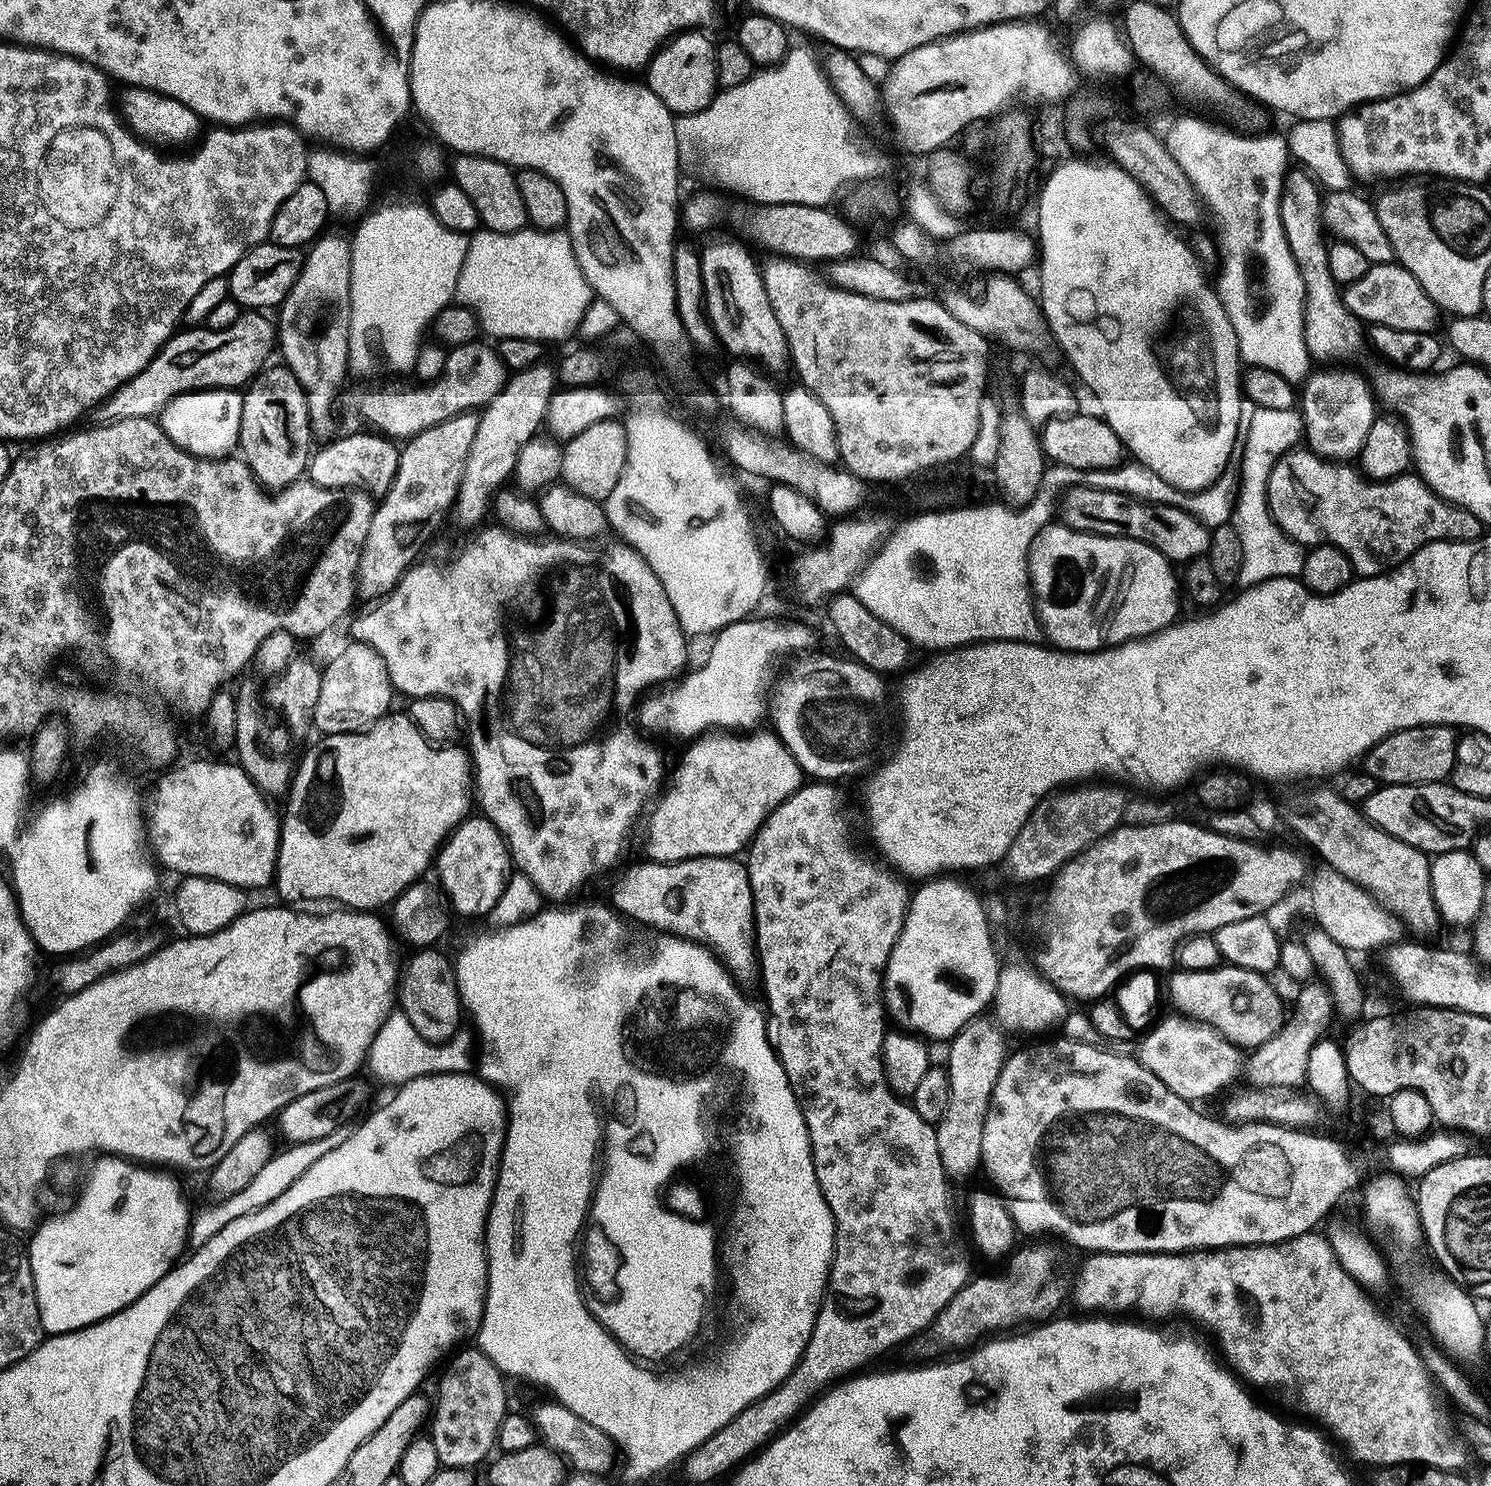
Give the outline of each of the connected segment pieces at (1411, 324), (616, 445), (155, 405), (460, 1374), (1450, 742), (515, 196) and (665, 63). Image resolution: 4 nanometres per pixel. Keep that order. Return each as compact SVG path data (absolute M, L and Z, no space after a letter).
M1398 262L1371 265L1366 277L1347 285L1342 295L1352 316L1371 327L1382 325L1392 330L1426 333L1436 330L1440 318L1436 304L1425 294L1418 280Z
M619 419L603 420L598 426L590 426L586 434L578 434L578 438L567 441L563 483L586 498L606 502L628 469L629 451L628 430Z
M256 310L245 311L235 322L234 326L221 332L212 332L207 326L192 328L189 332L177 331L172 341L163 348L150 362L142 377L144 384L143 415L158 418L166 410L166 406L175 396L185 396L188 392L205 390L240 390L252 383L258 373L269 363L268 355L278 344L278 328L275 323L267 320L267 315Z
M468 1347L451 1357L452 1365L440 1380L440 1393L436 1400L434 1396L430 1439L445 1469L476 1470L488 1455L491 1457L497 1451L500 1427L510 1415L504 1373L494 1366L494 1362L490 1362L488 1355L481 1352L479 1347Z
M1430 726L1402 730L1374 746L1363 761L1367 775L1376 779L1377 785L1386 784L1443 784L1451 781L1456 765L1456 751L1460 745L1457 729Z
M457 155L455 159L456 161L453 164L451 161L450 164L453 176L451 179L474 204L480 215L481 225L487 231L497 232L498 235L514 235L529 227L528 207L522 198L522 190L518 190L516 172L513 169L502 162L481 156Z
M700 30L673 36L653 58L646 69L646 86L676 116L693 116L705 112L718 92L716 78L715 43L704 37Z

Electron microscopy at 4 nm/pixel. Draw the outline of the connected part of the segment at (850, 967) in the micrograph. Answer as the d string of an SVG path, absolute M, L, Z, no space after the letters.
M808 782L808 783L805 783L805 785L804 785L804 787L802 787L802 788L799 788L799 790L798 790L798 791L797 791L797 792L796 792L796 793L795 793L795 794L794 794L794 795L792 795L792 796L791 796L791 797L790 797L790 799L789 799L789 800L787 800L787 802L786 802L786 803L784 803L784 805L782 805L782 807L781 807L781 808L779 808L779 809L778 809L778 811L776 811L776 812L773 812L773 813L772 813L772 815L771 815L771 816L769 816L769 818L768 818L768 820L767 820L767 821L766 821L766 823L765 823L765 824L764 824L764 825L763 825L763 826L762 826L762 827L760 827L760 833L759 833L759 834L757 834L757 835L756 835L756 838L755 838L755 840L753 840L753 841L752 841L752 843L751 843L751 845L750 845L750 851L749 851L749 852L748 852L748 853L747 853L747 856L748 856L748 855L749 855L749 856L748 856L748 860L747 860L747 859L746 859L746 867L747 867L747 869L748 869L748 877L749 877L749 878L750 878L750 886L751 886L751 887L752 887L752 893L753 893L753 894L754 894L754 914L755 914L755 915L756 915L756 951L757 951L757 953L758 953L758 955L759 955L759 958L760 958L760 971L761 971L761 973L762 973L762 985L763 985L763 984L764 984L764 990L765 990L765 992L764 992L764 994L765 994L765 996L766 996L766 997L767 997L767 998L768 998L768 1008L767 1008L767 1004L766 1004L766 1012L767 1012L767 1015L768 1015L768 1017L767 1017L767 1020L766 1020L766 1023L767 1023L767 1026L768 1026L768 1041L770 1041L770 1043L771 1043L771 1044L772 1044L772 1047L773 1047L773 1049L774 1049L774 1052L775 1052L775 1055L777 1055L777 1056L779 1056L779 1057L780 1057L780 1065L782 1065L782 1066L783 1066L783 1067L784 1067L784 1069L785 1069L785 1070L786 1070L786 1077L788 1077L788 1078L789 1078L789 1082L790 1082L790 1086L791 1086L791 1087L792 1087L792 1089L793 1089L793 1090L794 1090L794 1094L795 1094L795 1095L796 1095L796 1101L798 1101L798 1102L799 1102L799 1103L800 1103L800 1109L801 1109L801 1110L802 1110L802 1114L803 1114L803 1115L804 1115L804 1121L805 1121L805 1122L806 1122L806 1126L807 1126L807 1127L808 1127L808 1137L809 1137L809 1138L810 1138L810 1142L811 1142L811 1143L812 1143L812 1161L813 1161L813 1162L814 1162L814 1170L815 1170L815 1171L816 1171L816 1177L817 1177L817 1178L818 1178L818 1186L819 1186L819 1187L820 1187L820 1189L821 1189L821 1190L822 1190L822 1194L823 1194L823 1195L824 1195L824 1197L825 1197L825 1198L826 1198L826 1202L827 1202L827 1203L828 1203L828 1205L829 1205L829 1206L830 1206L830 1214L834 1214L834 1222L835 1222L835 1223L836 1223L836 1249L835 1249L835 1250L834 1250L834 1258L833 1258L833 1259L832 1259L832 1272L831 1272L831 1273L830 1273L830 1274L829 1274L829 1280L828 1280L828 1288L827 1288L827 1292L826 1292L826 1293L825 1293L825 1295L824 1295L824 1303L823 1303L823 1304L822 1304L822 1306L821 1306L821 1310L820 1310L820 1313L819 1313L819 1314L818 1314L818 1316L817 1316L817 1324L816 1324L816 1325L815 1325L815 1326L814 1326L814 1330L813 1330L813 1334L814 1334L814 1335L816 1335L816 1360L840 1360L840 1382L843 1382L843 1381L845 1381L845 1380L847 1380L847 1379L849 1379L849 1378L851 1378L851 1377L853 1377L853 1376L855 1376L855 1375L857 1375L857 1373L859 1373L859 1372L860 1372L860 1371L861 1371L861 1370L864 1370L864 1369L867 1369L867 1368L868 1368L868 1367L869 1367L869 1366L872 1366L872 1365L868 1365L868 1366L867 1366L867 1364L872 1364L872 1363L874 1363L874 1362L875 1362L875 1360L876 1360L876 1359L878 1359L878 1358L879 1358L879 1356L884 1356L884 1355L886 1355L886 1354L887 1354L887 1352L888 1352L888 1351L890 1351L890 1350L891 1350L891 1348L896 1348L896 1347L898 1347L898 1346L899 1346L899 1344L904 1344L904 1343L905 1343L905 1344L904 1344L904 1345L907 1345L907 1344L908 1344L908 1343L909 1343L909 1342L911 1342L911 1341L913 1341L913 1340L915 1340L915 1339L916 1339L916 1337L918 1337L918 1336L920 1336L920 1335L922 1335L922 1334L923 1334L923 1332L924 1332L924 1331L926 1331L926 1330L927 1330L927 1329L928 1329L928 1328L929 1328L929 1327L930 1327L930 1326L931 1326L931 1325L932 1325L932 1324L933 1324L933 1322L935 1322L935 1320L937 1320L937 1318L939 1318L939 1316L940 1316L940 1315L941 1315L941 1314L942 1314L942 1310L946 1310L946 1306L950 1306L950 1302L954 1302L954 1298L955 1298L955 1297L956 1297L956 1296L957 1296L957 1294L958 1294L958 1293L959 1293L959 1292L961 1292L961 1290L962 1290L962 1289L963 1289L963 1288L967 1288L967 1287L968 1287L968 1285L969 1285L969 1283L970 1283L970 1281L971 1281L971 1280L972 1280L972 1279L973 1279L973 1276L974 1276L974 1271L973 1271L973 1272L972 1272L972 1264L971 1264L971 1262L970 1262L970 1261L968 1261L968 1256L967 1256L967 1254L966 1254L966 1253L964 1253L964 1252L960 1252L960 1240L959 1240L959 1238L958 1238L958 1237L956 1237L956 1216L955 1216L955 1214L954 1214L954 1213L952 1213L952 1188L953 1188L953 1185L952 1185L952 1184L951 1184L951 1183L950 1183L950 1181L949 1181L949 1179L948 1179L948 1175L947 1175L947 1174L946 1174L946 1170L945 1170L945 1169L944 1169L944 1167L943 1167L943 1166L942 1166L942 1153L941 1153L941 1151L939 1151L939 1150L938 1150L938 1134L937 1134L937 1133L936 1133L936 1129L937 1129L937 1125L934 1125L934 1124L927 1124L927 1122L925 1122L925 1121L924 1121L924 1119L923 1119L923 1118L922 1118L922 1117L921 1117L921 1116L920 1116L920 1115L919 1115L919 1114L918 1114L918 1113L917 1113L917 1112L916 1112L916 1109L915 1109L915 1107L913 1107L913 1105L912 1105L912 1104L911 1104L911 1103L909 1103L909 1101L908 1101L908 1100L907 1100L907 1099L904 1099L904 1098L901 1098L901 1097L899 1097L899 1096L897 1096L897 1095L896 1095L896 1092L895 1092L895 1091L894 1091L894 1090L893 1090L893 1089L892 1089L892 1087L891 1087L891 1086L890 1086L890 1082L889 1082L889 1081L888 1081L888 1079L887 1079L887 1078L886 1078L886 1070L885 1070L885 1069L884 1069L884 1038L885 1038L885 1035L886 1035L886 1027L885 1027L885 1028L884 1028L884 1020L885 1020L885 1021L886 1021L886 1009L885 1009L885 1006L884 1006L884 975L885 975L885 974L886 974L886 970L887 970L887 969L888 969L888 963L889 963L889 962L890 962L890 958L891 958L891 957L892 957L892 955L893 955L893 954L894 954L894 950L895 950L895 949L896 949L896 947L897 947L897 946L898 946L898 942L899 942L899 941L900 941L900 935L901 935L901 934L902 934L902 930L903 930L903 929L904 929L904 923L905 923L905 922L906 922L906 918L907 918L907 917L908 917L908 906L909 906L909 904L911 904L911 902L912 902L912 897L913 897L913 893L912 893L912 892L911 892L911 891L910 891L910 888L909 888L909 892L908 892L908 888L907 888L907 886L908 886L908 887L909 887L909 885L908 885L908 884L907 884L907 883L905 883L905 881L904 881L904 880L903 880L903 879L901 879L901 877L900 877L900 876L899 876L899 875L897 875L897 873L896 873L896 872L895 872L895 871L893 871L893 869L892 869L892 868L891 868L891 867L888 867L888 866L885 866L885 865L884 865L884 864L883 864L883 863L881 863L881 861L880 861L880 860L879 860L879 859L876 859L876 860L877 860L877 861L876 861L876 860L871 860L871 858L870 858L870 857L868 857L868 856L863 856L863 854L862 854L862 853L860 853L860 848L859 848L859 846L858 846L858 845L856 845L856 844L855 844L855 842L854 842L854 841L852 841L852 824L851 824L851 822L850 822L850 821L848 821L848 820L847 820L847 818L846 818L846 817L844 817L844 796L843 796L843 794L842 794L842 793L840 793L840 792L839 792L839 790L838 790L838 789L836 789L836 788L839 788L839 787L836 787L836 786L833 786L833 785L832 785L832 784L831 784L831 783L828 783L828 782Z

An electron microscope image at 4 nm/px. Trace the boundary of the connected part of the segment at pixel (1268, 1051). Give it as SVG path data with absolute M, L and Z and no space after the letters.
M1309 982L1299 989L1296 1009L1291 1009L1279 1034L1251 1053L1246 1064L1246 1080L1256 1090L1300 1090L1307 1081L1307 1067L1314 1062L1312 1051L1334 1021L1334 1005L1327 987L1320 982Z

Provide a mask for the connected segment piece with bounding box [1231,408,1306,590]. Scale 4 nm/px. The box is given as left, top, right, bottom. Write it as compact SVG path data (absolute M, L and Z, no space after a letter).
M1261 408L1254 414L1254 422L1250 422L1250 434L1242 445L1244 452L1244 465L1238 468L1240 473L1240 496L1236 500L1236 512L1232 516L1231 524L1238 530L1238 538L1242 541L1242 574L1239 587L1247 590L1265 584L1271 580L1294 580L1304 575L1304 557L1306 548L1303 544L1296 543L1292 537L1287 536L1276 524L1272 511L1268 505L1268 483L1276 463L1283 460L1289 452L1297 447L1296 444L1305 439L1304 418L1299 411L1293 410L1266 410Z

